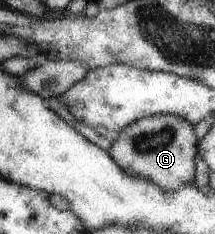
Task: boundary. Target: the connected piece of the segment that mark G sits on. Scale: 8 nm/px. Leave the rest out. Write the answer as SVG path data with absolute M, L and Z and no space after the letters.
M160 114L141 118L117 133L112 146L106 150L114 164L130 176L152 180L160 190L172 192L194 178L194 156L198 153L194 126L180 116Z

